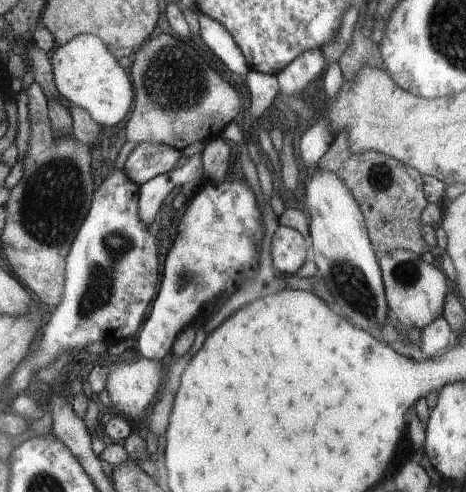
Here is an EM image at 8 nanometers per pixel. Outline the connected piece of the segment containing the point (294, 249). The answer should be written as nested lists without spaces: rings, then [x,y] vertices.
[[[279,225],[271,243],[273,267],[292,275],[306,262],[306,237],[296,229]]]

